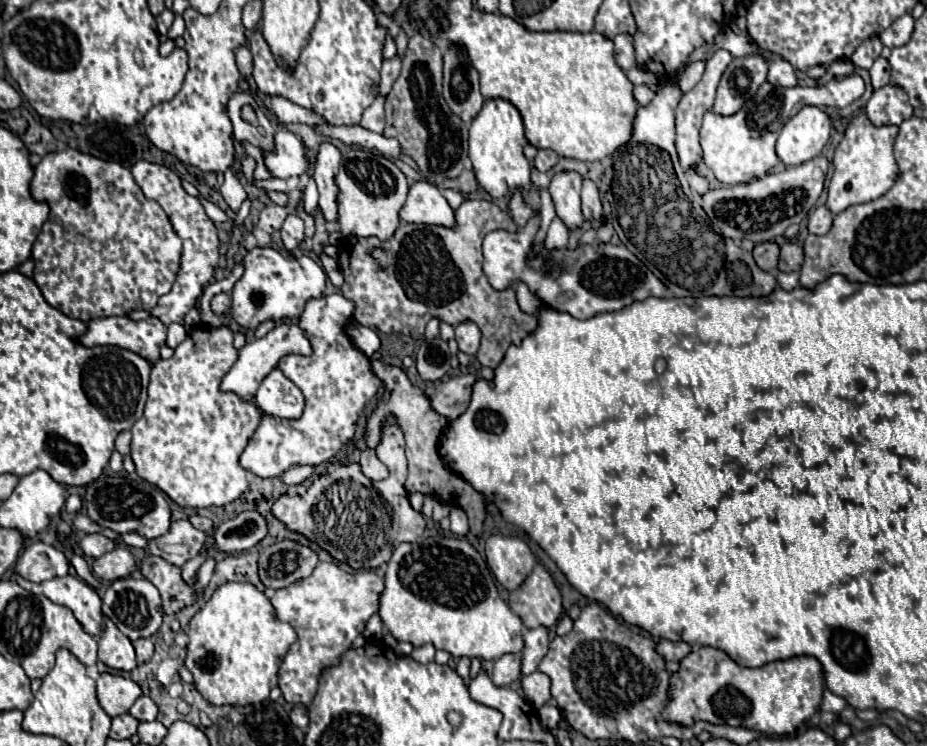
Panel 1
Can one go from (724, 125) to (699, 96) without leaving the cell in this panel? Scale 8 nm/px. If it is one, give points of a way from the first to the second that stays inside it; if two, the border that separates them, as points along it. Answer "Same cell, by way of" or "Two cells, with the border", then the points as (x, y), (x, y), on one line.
Two cells, with the border (708, 172), (705, 161), (702, 159), (702, 150), (700, 145), (700, 129), (702, 126), (704, 115), (707, 112), (712, 111)

